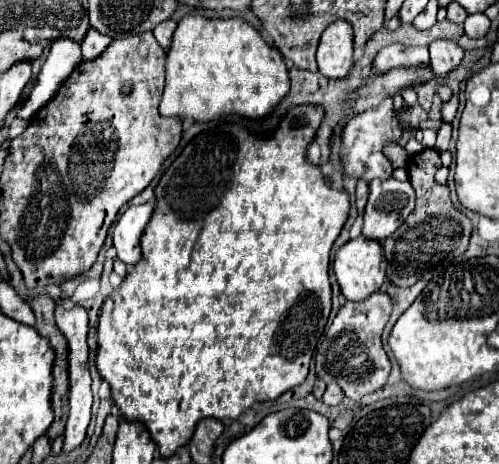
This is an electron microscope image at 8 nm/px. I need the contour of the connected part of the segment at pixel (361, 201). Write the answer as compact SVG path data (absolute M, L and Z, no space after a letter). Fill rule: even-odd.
M362 179L356 185L356 207L358 213L364 213L364 205L368 201L368 183L362 183Z

